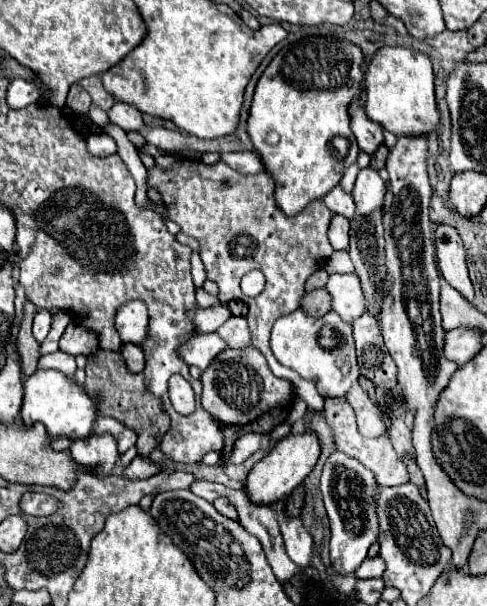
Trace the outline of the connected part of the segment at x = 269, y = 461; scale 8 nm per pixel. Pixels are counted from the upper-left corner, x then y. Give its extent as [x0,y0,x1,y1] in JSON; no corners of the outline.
[245,434,319,506]

